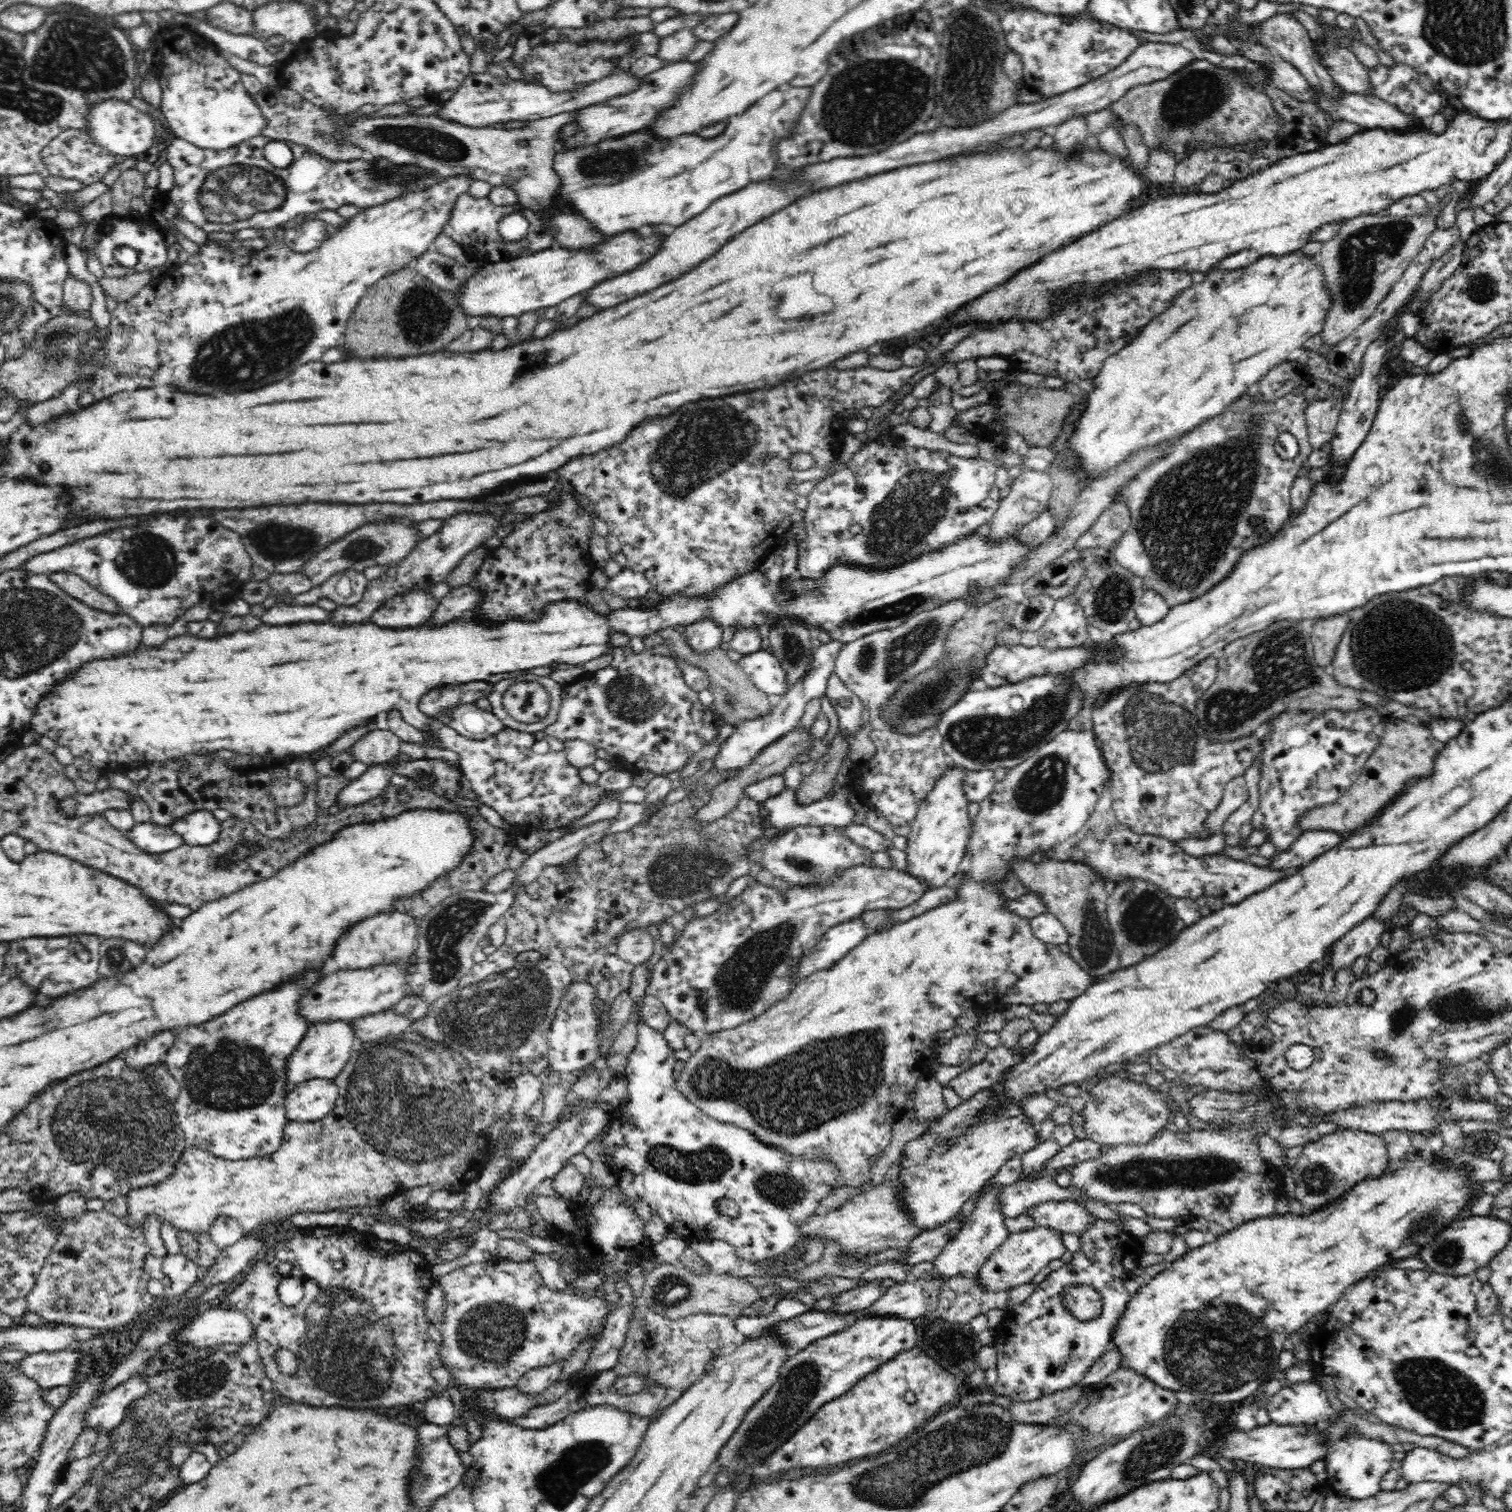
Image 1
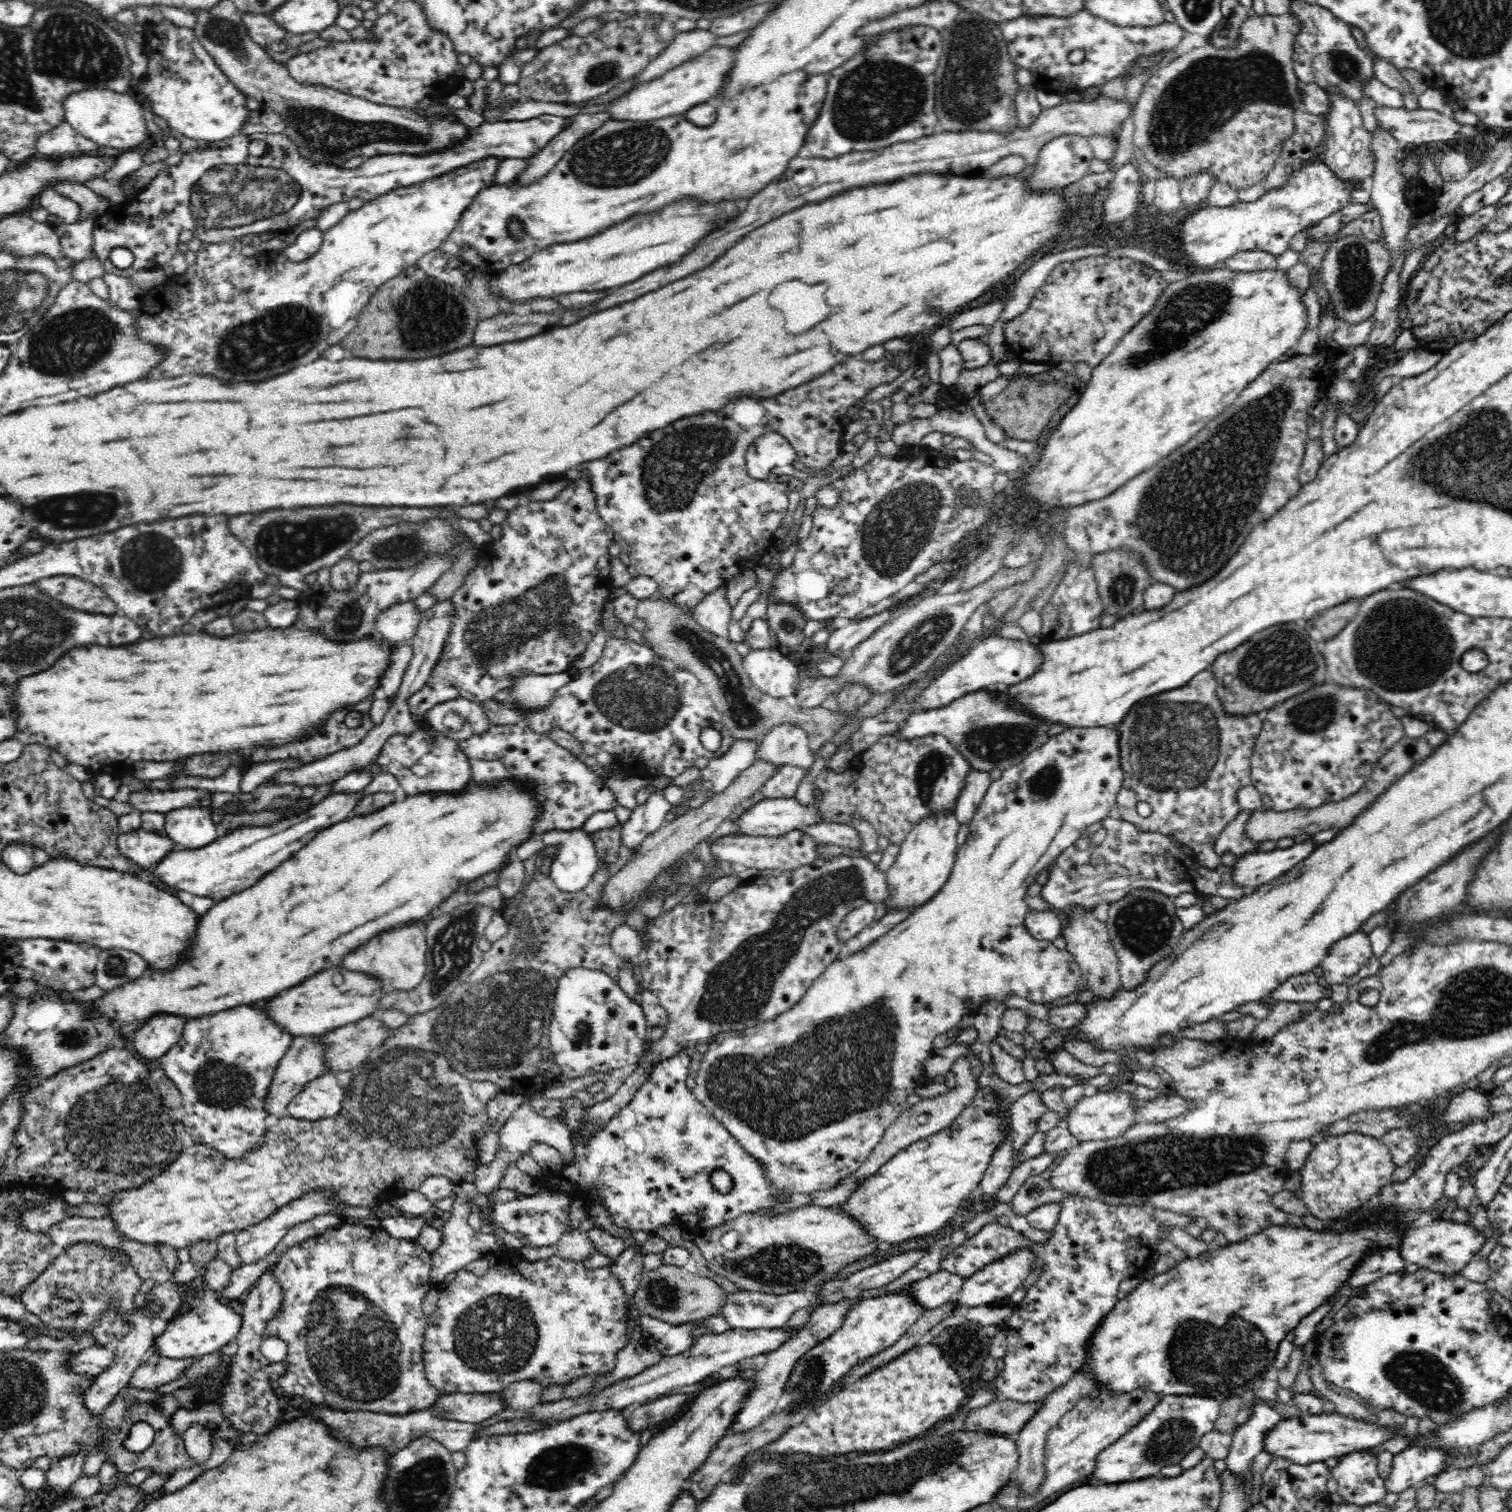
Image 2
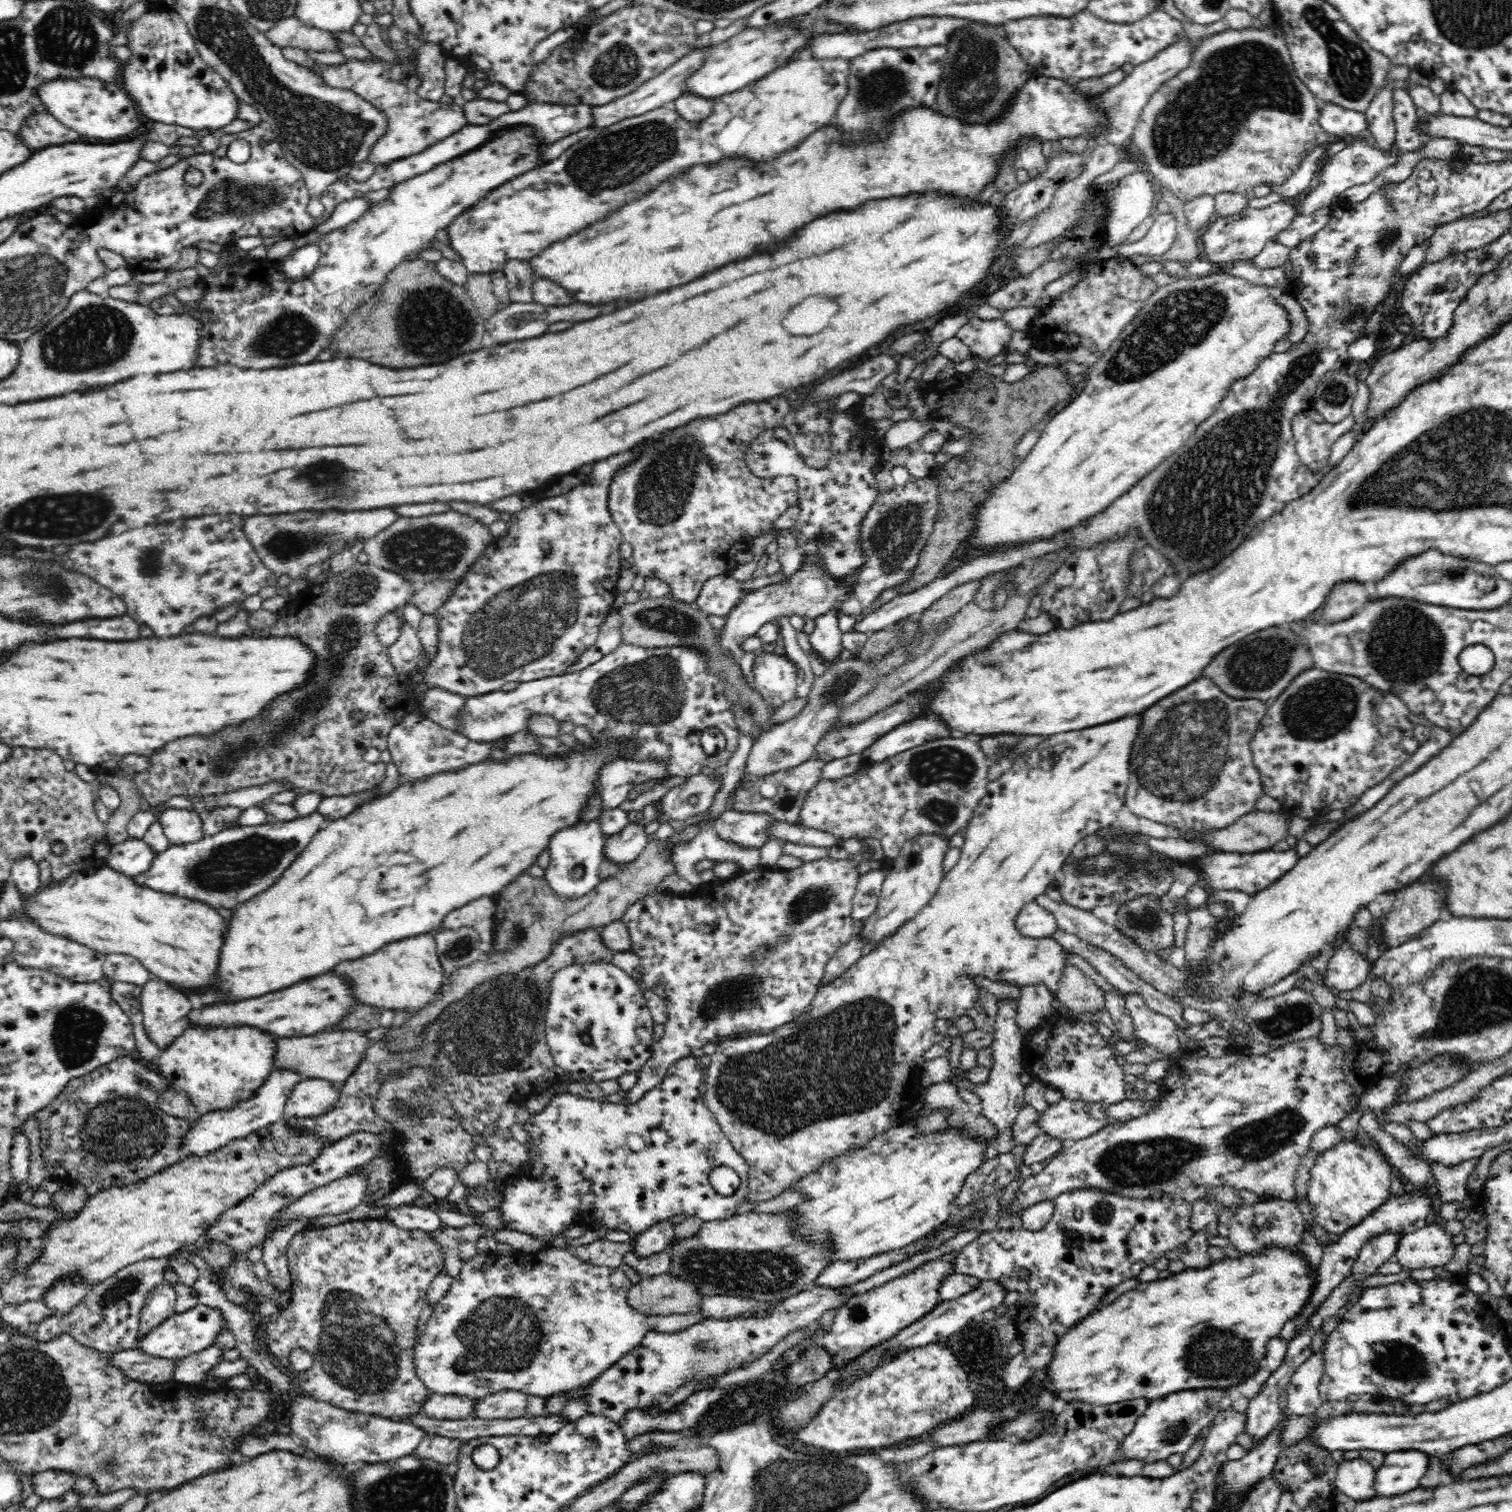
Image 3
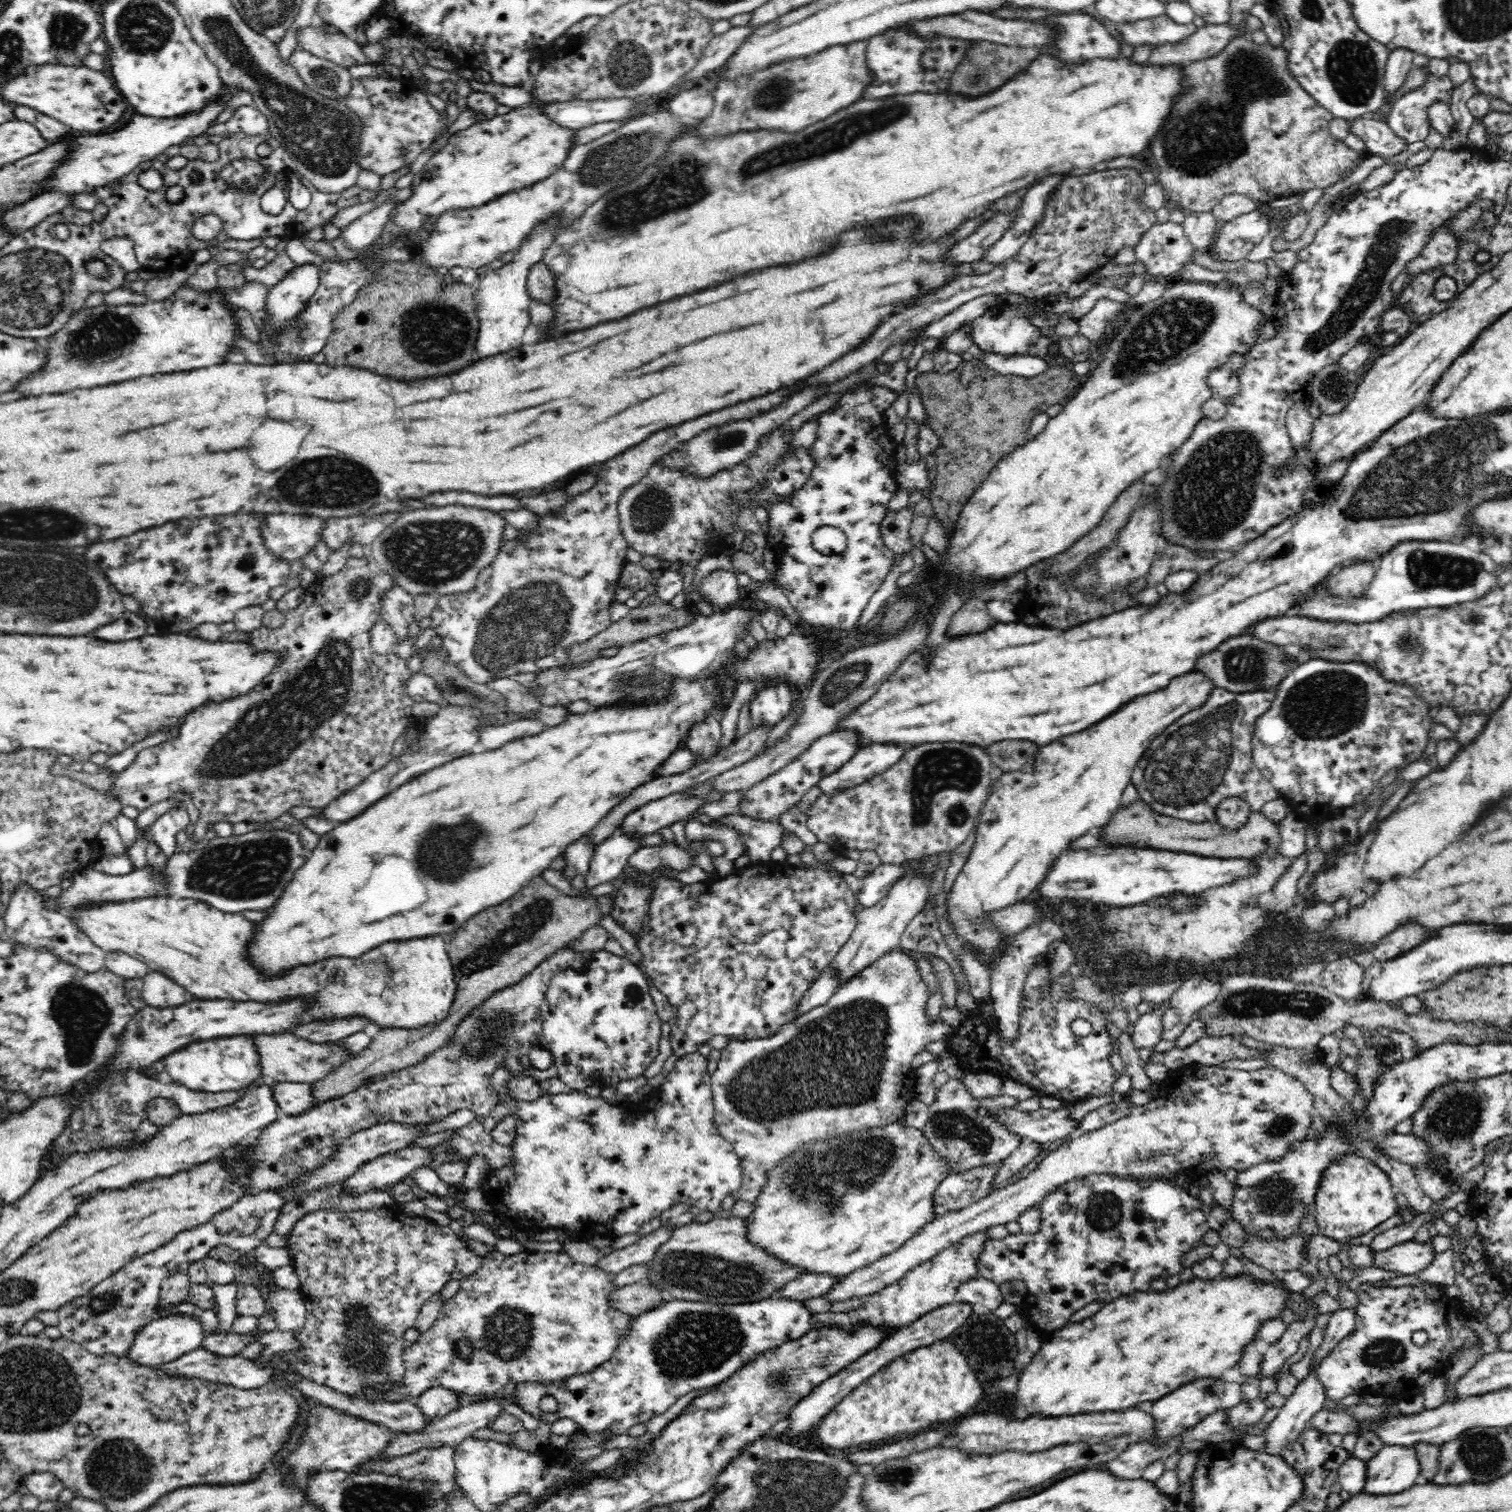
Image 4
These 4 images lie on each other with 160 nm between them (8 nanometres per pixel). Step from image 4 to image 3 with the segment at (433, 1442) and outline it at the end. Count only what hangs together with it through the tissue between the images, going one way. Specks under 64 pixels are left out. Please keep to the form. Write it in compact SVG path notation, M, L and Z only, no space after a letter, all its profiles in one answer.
M504 1390L481 1397L475 1404L478 1418L520 1418L526 1416L528 1397L518 1390Z

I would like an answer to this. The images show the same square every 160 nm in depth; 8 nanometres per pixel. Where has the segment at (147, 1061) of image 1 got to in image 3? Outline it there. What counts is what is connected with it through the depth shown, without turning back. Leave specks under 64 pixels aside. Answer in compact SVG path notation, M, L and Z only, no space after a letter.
M147 982L141 990L141 1009L143 1014L142 1024L146 1036L158 1049L163 1051L168 1048L178 1038L178 1035L184 1034L186 1028L190 1027L188 1014L192 1012L192 1002L180 994L178 990L172 990L170 985L162 982Z

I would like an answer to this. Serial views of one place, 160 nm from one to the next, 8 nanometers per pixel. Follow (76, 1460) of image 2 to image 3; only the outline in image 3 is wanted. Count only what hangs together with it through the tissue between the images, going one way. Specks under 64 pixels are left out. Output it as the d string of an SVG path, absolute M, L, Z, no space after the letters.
M45 1470L33 1476L33 1492L44 1500L60 1498L72 1489L76 1482L77 1474L65 1470Z

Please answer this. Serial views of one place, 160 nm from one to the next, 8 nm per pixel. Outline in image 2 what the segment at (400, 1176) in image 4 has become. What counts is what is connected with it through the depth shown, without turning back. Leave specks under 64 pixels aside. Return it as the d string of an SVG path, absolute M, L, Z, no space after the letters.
M312 1192L304 1195L302 1198L297 1198L292 1202L289 1202L286 1206L283 1206L278 1212L271 1214L266 1220L259 1222L258 1224L249 1226L244 1230L237 1231L235 1235L236 1251L240 1258L240 1265L252 1264L265 1258L270 1252L277 1246L278 1242L282 1240L282 1237L292 1226L300 1224L300 1222L306 1222L306 1220L312 1220L318 1215L325 1215L328 1210L332 1208L343 1208L347 1217L366 1220L372 1216L372 1211L361 1211L358 1207L352 1207L350 1205L344 1205L344 1203L332 1203L327 1192Z

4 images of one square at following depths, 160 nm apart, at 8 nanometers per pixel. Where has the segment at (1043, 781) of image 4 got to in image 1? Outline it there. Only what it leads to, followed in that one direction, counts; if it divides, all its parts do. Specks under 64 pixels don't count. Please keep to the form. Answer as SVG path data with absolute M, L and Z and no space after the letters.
M1066 729L1064 732L1056 734L1054 738L1050 739L1050 742L1033 751L1024 762L1013 767L1010 774L1002 779L1002 782L995 784L992 794L979 802L980 809L978 814L972 818L972 835L967 846L968 854L972 856L970 870L968 870L963 883L958 886L957 897L949 902L950 904L938 906L938 908L915 916L906 922L892 924L892 926L882 930L870 932L858 946L855 946L834 966L816 971L803 978L790 991L785 1000L778 1000L760 1016L730 1030L701 1034L701 1044L698 1050L691 1054L686 1061L679 1063L674 1086L709 1118L746 1129L770 1147L784 1149L786 1153L794 1157L801 1155L829 1157L832 1162L835 1162L835 1166L840 1172L840 1185L860 1186L860 1184L864 1185L870 1181L872 1174L868 1158L883 1153L892 1138L892 1124L908 1109L906 1106L908 1093L914 1091L924 1076L932 1073L931 1066L935 1061L935 1047L937 1046L936 1032L952 1030L957 1025L956 1020L962 1014L965 1015L964 1012L968 1008L980 1011L983 1004L998 1002L998 1000L1002 1004L1025 1004L1028 1006L1032 1006L1032 1004L1049 1005L1058 1002L1058 1000L1070 1001L1080 996L1086 988L1095 983L1096 978L1090 976L1069 954L1062 953L1056 945L1044 944L1039 938L1036 938L1027 918L1019 917L1012 911L1008 911L1003 906L1006 898L998 895L992 882L1007 878L1008 862L1012 858L1016 858L1016 856L1017 858L1028 858L1032 852L1050 850L1050 848L1056 847L1059 842L1066 840L1068 836L1076 834L1084 826L1088 816L1092 814L1094 804L1100 798L1100 793L1105 788L1108 789L1109 778L1110 772L1104 759L1102 759L1102 751L1096 744L1096 737L1094 737L1092 730L1082 732Z

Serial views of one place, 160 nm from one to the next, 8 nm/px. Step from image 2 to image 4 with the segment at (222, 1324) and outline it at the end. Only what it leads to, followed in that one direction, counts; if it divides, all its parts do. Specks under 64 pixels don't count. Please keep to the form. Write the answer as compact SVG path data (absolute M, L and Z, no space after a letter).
M189 1314L160 1316L139 1330L133 1345L126 1355L130 1360L142 1366L158 1366L158 1364L164 1364L164 1362L172 1362L172 1360L180 1358L184 1353L202 1347L206 1334L197 1316L190 1316Z

